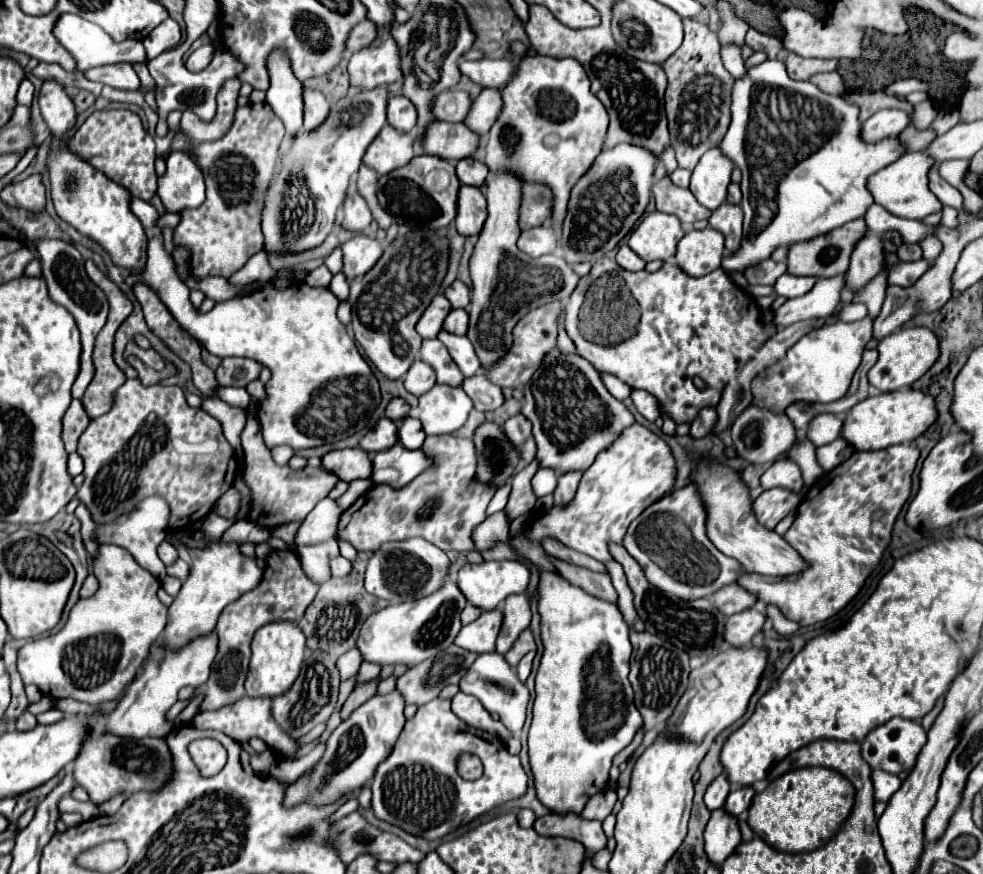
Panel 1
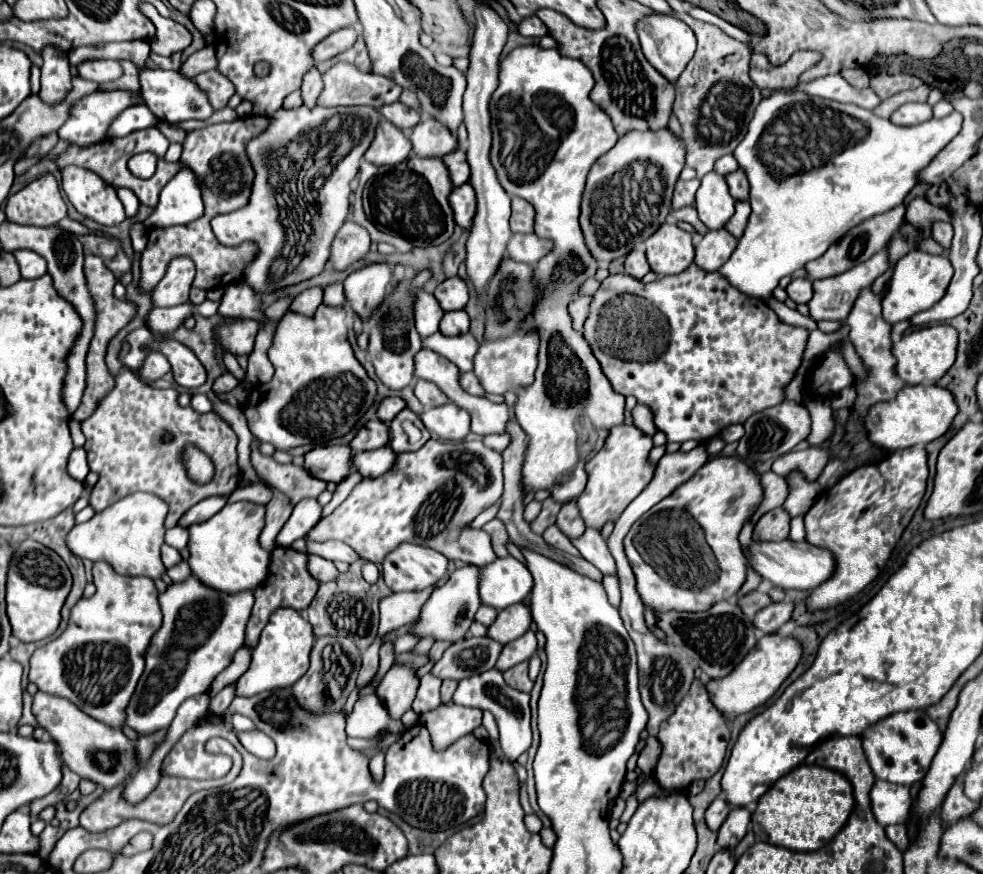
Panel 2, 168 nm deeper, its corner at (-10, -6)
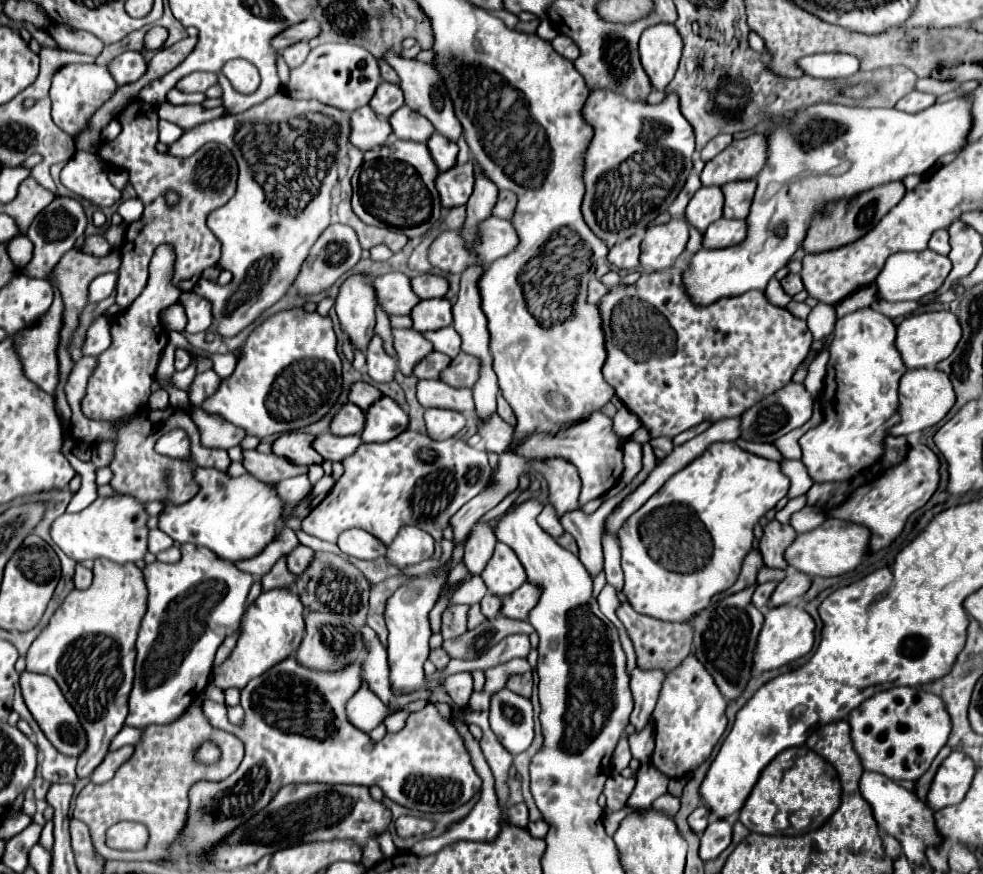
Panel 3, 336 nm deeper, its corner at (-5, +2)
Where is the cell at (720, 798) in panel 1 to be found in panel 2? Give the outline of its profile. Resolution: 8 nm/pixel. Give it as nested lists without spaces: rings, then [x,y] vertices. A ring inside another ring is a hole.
[[[716,797],[712,801],[712,805],[708,807],[708,811],[706,811],[706,823],[708,823],[708,827],[712,831],[718,831],[720,825],[726,821],[728,813],[730,813],[728,801],[724,801],[724,797]]]

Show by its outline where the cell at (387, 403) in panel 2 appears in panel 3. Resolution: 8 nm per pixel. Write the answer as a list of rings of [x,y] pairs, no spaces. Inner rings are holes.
[[[357,381],[357,383],[353,383],[351,385],[351,389],[349,389],[349,401],[351,403],[355,403],[355,405],[359,405],[363,411],[365,409],[369,409],[371,407],[371,403],[373,401],[377,401],[379,397],[381,397],[381,391],[377,391],[375,387],[371,387],[369,383],[363,383],[363,381]]]

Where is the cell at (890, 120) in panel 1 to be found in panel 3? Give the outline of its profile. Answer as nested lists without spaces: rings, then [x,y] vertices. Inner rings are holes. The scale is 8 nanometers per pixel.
[[[911,91],[911,93],[905,95],[895,107],[897,107],[899,111],[905,111],[905,113],[915,113],[915,111],[923,111],[923,109],[931,107],[935,101],[937,101],[937,97],[931,95],[931,93]]]

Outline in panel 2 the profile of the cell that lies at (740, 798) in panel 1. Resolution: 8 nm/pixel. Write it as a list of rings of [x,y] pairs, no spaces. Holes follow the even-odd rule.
[[[732,809],[728,819],[718,829],[718,843],[722,849],[734,849],[740,839],[746,835],[750,823],[750,811],[748,809]]]

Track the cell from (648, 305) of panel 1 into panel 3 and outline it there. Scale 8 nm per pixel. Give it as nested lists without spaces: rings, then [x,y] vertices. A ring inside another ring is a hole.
[[[679,267],[645,273],[635,285],[611,289],[599,303],[609,353],[603,375],[623,405],[649,429],[651,437],[675,437],[701,421],[715,423],[727,417],[739,417],[751,405],[787,385],[809,355],[813,343],[807,323],[787,309],[771,305],[763,291],[751,291],[699,307],[687,297],[681,273],[683,269]]]

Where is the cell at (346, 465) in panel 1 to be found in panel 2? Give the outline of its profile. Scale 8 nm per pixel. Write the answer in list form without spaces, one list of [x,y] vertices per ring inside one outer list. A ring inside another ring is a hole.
[[[344,445],[316,447],[306,455],[306,469],[322,481],[340,483],[344,477],[348,477],[348,473],[354,471],[352,449]]]

